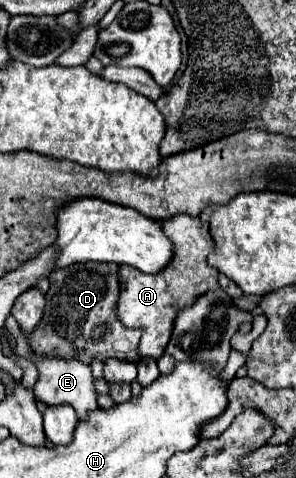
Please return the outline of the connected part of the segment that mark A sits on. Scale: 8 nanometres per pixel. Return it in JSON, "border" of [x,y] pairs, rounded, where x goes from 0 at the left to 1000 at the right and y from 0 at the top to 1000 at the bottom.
{"border":[[[601,448],[595,456],[574,456],[547,464],[554,485],[588,506],[588,540],[581,548],[534,569],[527,577],[486,573],[446,556],[405,556],[405,628],[399,628],[399,661],[419,682],[432,686],[473,686],[473,741],[493,749],[534,753],[574,711],[588,669],[601,653],[642,636],[655,636],[655,623],[676,623],[703,607],[736,607],[736,565],[696,548],[703,531],[723,523],[723,502],[703,485],[696,464],[676,456]]]}

